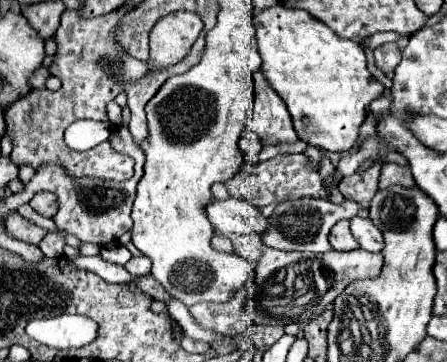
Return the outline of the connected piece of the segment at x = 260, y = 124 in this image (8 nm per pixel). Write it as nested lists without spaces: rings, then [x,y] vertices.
[[[260,71],[254,73],[254,109],[244,121],[244,129],[258,133],[262,145],[292,145],[300,141],[294,133],[292,117],[280,95],[270,89]]]

